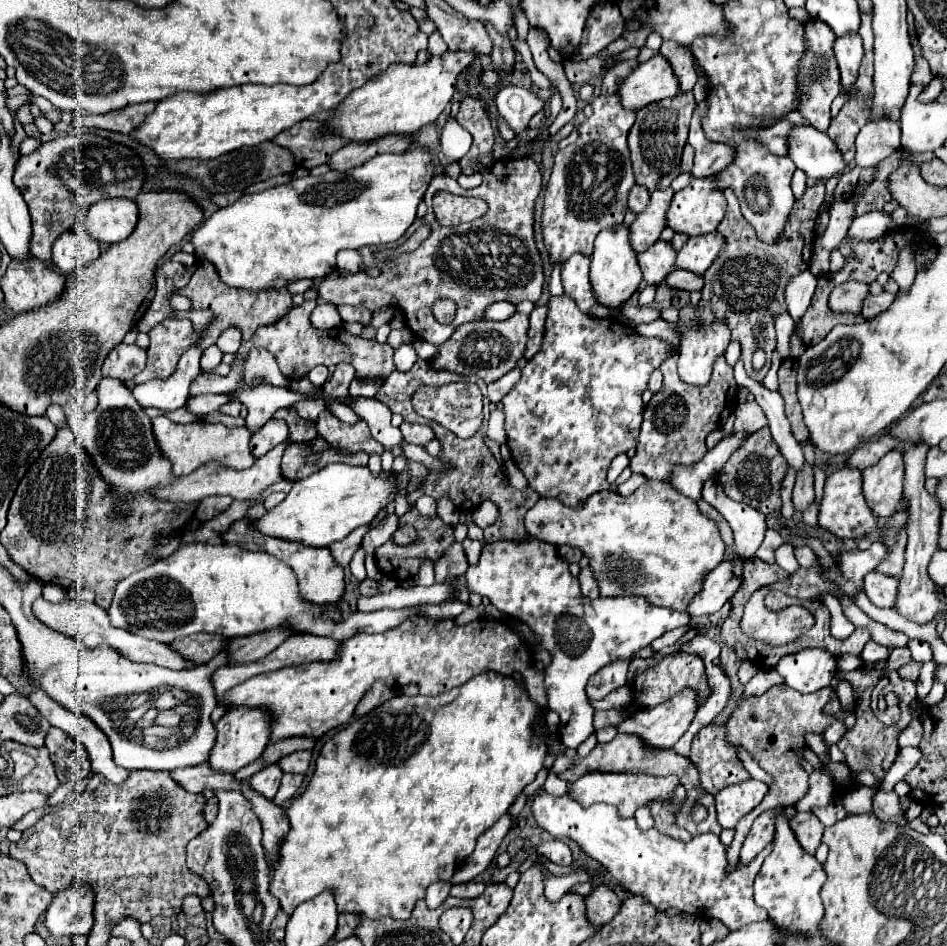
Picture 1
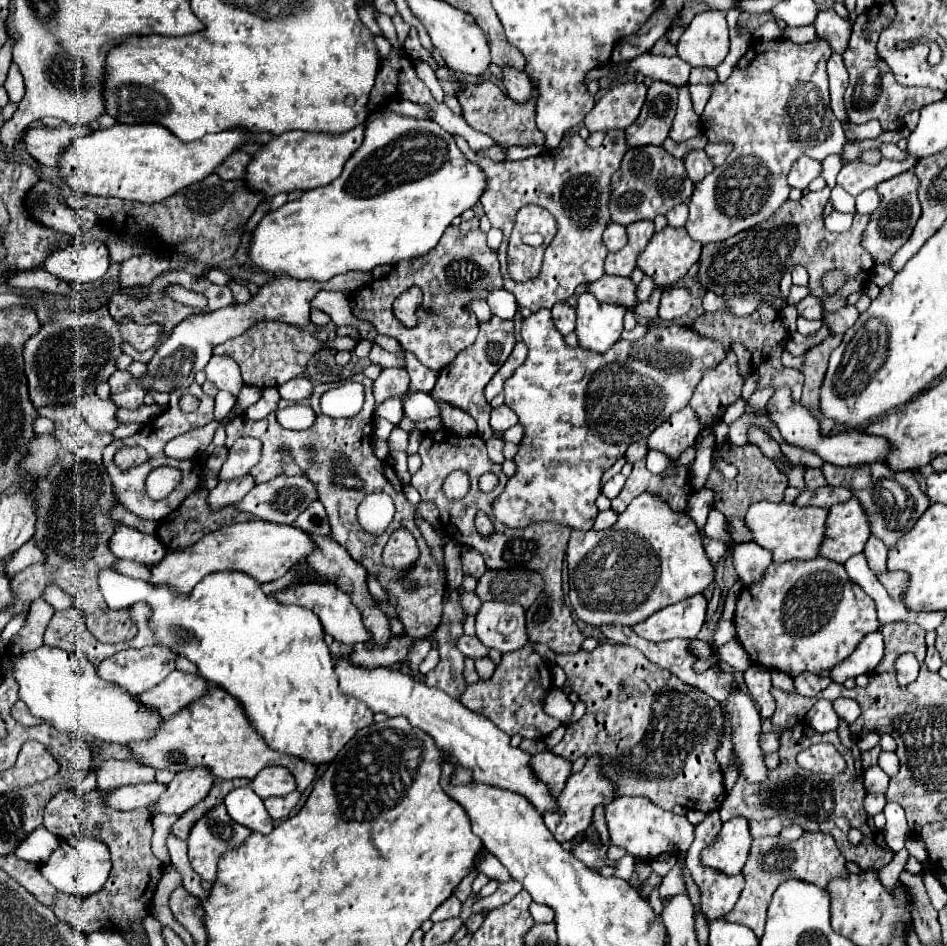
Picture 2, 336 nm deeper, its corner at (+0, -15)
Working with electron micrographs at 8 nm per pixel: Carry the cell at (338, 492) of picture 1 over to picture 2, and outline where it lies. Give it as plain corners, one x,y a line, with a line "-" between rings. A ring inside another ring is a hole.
261,519
233,523
221,527
213,533
207,533
195,545
187,549
167,551
167,555
151,565
151,583
153,585
169,585
179,593
189,593
201,577
213,571
243,571
251,575
259,583
275,581
285,575
293,565
307,559
311,551
317,551
317,543
311,539
309,533
303,533
295,525
281,525
281,523
267,523

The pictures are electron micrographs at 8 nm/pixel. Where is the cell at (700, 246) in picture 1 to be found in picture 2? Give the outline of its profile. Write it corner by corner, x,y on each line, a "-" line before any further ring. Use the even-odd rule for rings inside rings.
669,287
661,297
659,317
665,321
673,321
683,317
691,309
691,291
687,287

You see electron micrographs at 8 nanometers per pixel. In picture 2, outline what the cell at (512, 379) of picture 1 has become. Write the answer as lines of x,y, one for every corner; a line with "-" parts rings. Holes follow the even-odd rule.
505,403
491,411
491,427
493,427
493,431
501,431
503,433
509,427
513,427
517,421
519,421
517,415

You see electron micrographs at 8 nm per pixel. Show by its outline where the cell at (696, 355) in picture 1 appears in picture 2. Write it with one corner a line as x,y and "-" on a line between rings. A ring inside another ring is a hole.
691,405
677,411
667,421
663,421
655,431
649,435
647,447
667,453
669,457
679,457
687,447
695,445
695,439
701,431
699,419
695,419
695,411

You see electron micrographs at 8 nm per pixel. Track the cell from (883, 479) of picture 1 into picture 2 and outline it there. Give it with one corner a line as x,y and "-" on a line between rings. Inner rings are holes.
855,497
831,507
827,525
821,555
837,563
845,563
849,557
861,553
871,537
871,523
867,523
867,513

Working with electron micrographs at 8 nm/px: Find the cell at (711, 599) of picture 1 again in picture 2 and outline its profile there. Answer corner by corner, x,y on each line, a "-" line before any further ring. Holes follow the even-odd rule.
699,593
687,601
673,603
659,609
643,623
637,623
633,629
637,635
649,641
667,641
667,639
693,639
703,627
707,611
707,599

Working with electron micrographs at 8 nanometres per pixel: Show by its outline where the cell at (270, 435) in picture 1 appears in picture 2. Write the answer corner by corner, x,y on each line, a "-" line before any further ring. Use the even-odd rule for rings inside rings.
249,473
243,475
243,479
231,479
227,483
219,483
215,489
209,491
209,505
213,509
233,505
239,499
243,499
251,491
253,485
255,485
255,479

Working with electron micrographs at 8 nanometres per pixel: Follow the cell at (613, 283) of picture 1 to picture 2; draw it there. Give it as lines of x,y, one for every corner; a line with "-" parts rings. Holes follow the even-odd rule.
581,293
577,299
577,327
579,345
591,351
607,351
619,341
623,331
623,317
627,307
613,303
599,303
591,293

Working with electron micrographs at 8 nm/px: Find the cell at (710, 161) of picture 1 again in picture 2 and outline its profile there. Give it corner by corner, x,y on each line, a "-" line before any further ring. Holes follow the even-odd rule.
679,203
667,213
667,221
671,227
683,227
687,223
687,205

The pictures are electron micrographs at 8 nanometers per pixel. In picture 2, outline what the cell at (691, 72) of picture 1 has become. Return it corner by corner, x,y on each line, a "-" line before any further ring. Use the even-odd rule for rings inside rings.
653,81
637,121
625,129
629,147
661,145
671,131
677,109
677,87

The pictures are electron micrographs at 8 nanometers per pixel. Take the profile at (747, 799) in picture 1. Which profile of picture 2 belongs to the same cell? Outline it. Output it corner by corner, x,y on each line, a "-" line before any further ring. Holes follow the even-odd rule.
735,817
721,825
717,839
701,851
701,863
727,875
741,873
753,843
747,819

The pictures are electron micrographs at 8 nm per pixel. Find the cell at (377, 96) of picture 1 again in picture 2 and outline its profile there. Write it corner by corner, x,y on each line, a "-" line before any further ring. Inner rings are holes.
365,123
339,135
331,135
325,131
287,131
283,135
277,135
253,155
247,167
245,181
251,189
261,191
265,197
277,195
281,191
289,193
295,189
309,191
315,187
323,187
341,175
349,155
353,155
363,143
363,131

